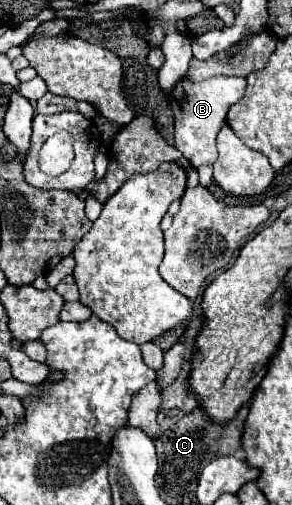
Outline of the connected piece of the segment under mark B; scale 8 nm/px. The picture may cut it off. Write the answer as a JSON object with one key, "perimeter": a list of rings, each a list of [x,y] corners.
{"perimeter":[[[209,77],[199,83],[181,79],[173,89],[169,101],[175,113],[175,147],[193,167],[213,163],[217,159],[217,133],[225,125],[229,107],[245,93],[245,85],[247,81],[243,77]]]}

